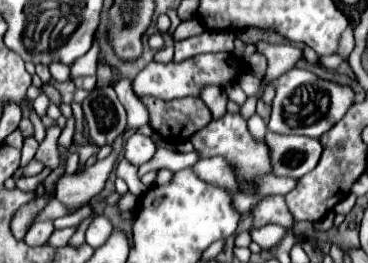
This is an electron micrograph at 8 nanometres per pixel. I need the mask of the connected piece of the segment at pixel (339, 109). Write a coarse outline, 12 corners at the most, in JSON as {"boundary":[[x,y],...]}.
{"boundary":[[292,68],[276,80],[268,130],[320,138],[352,88]]}

